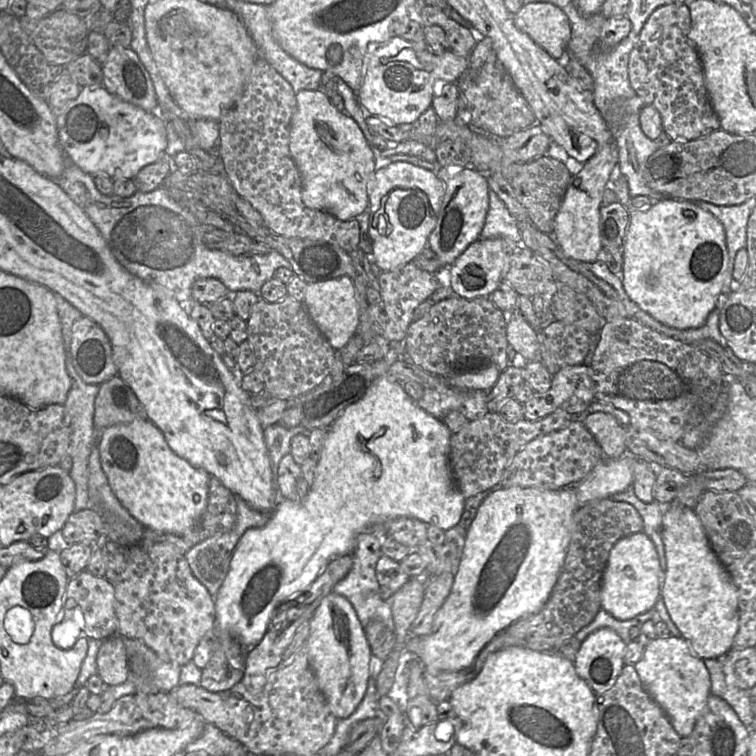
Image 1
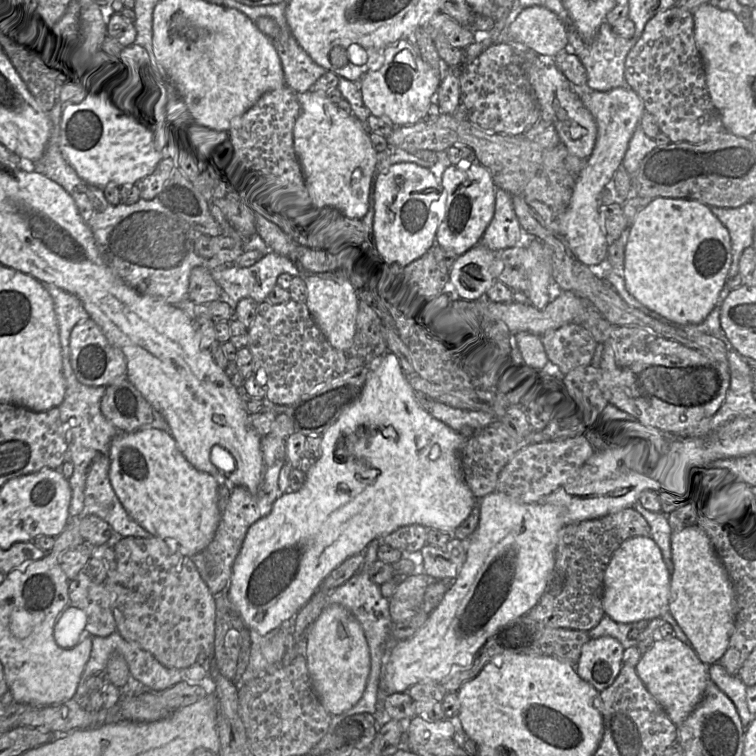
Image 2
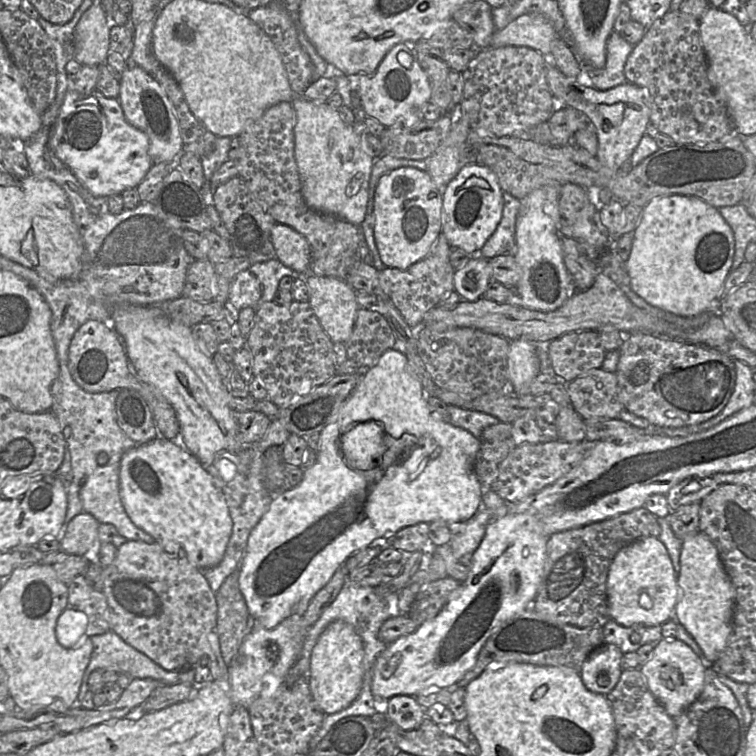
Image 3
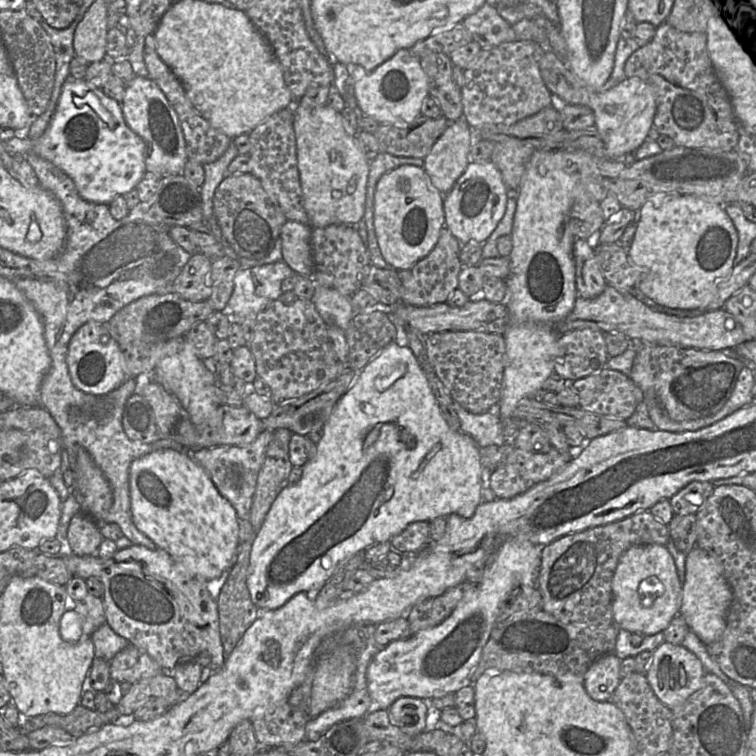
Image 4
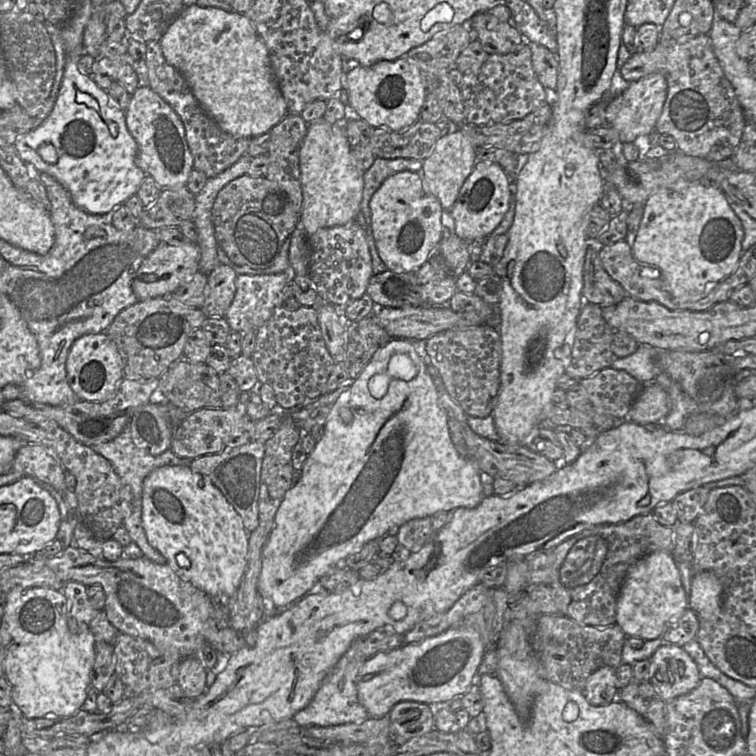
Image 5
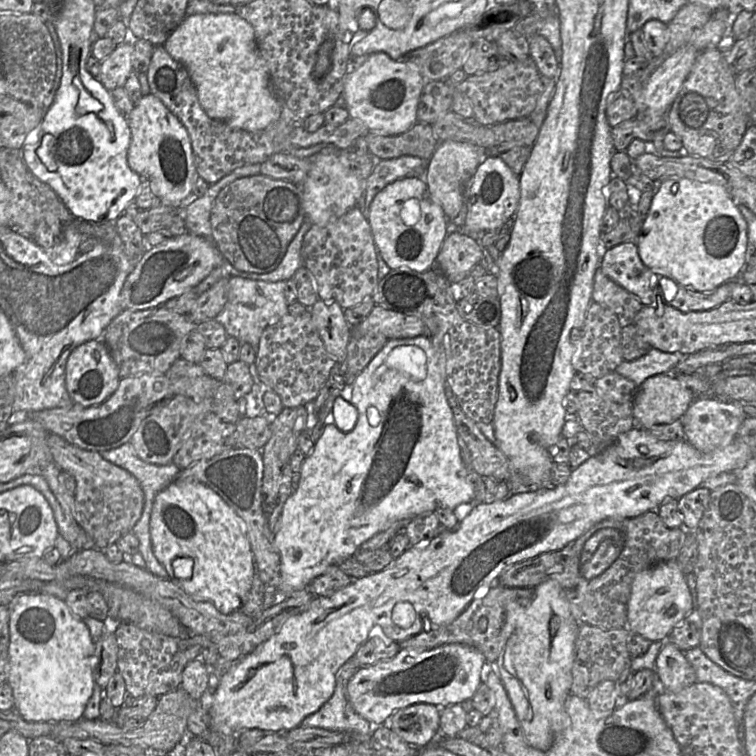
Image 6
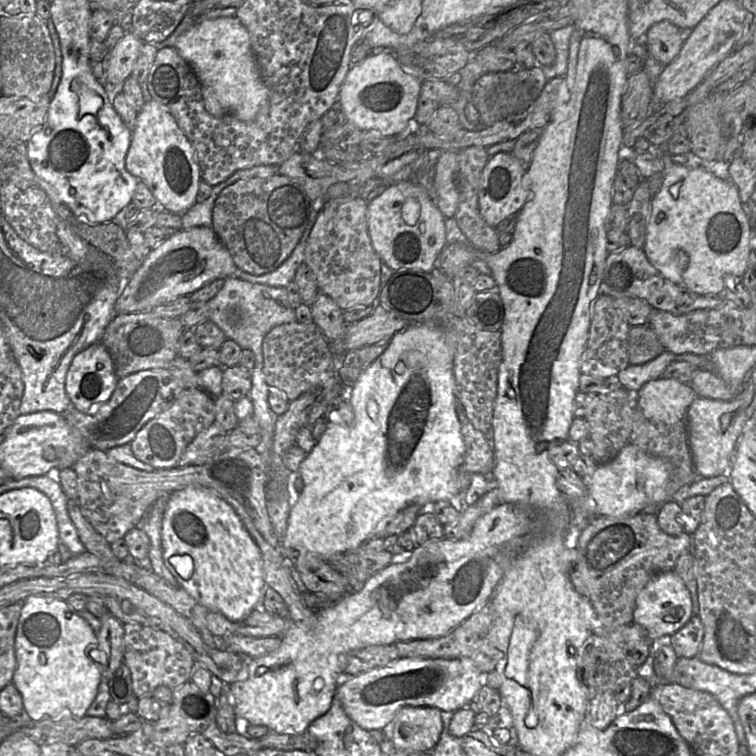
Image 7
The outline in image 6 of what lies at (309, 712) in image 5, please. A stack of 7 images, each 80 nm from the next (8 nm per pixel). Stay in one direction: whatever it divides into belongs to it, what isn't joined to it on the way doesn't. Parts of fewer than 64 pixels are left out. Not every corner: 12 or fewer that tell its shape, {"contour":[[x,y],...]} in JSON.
{"contour":[[352,658],[336,675],[332,696],[300,726],[369,738],[375,726],[353,710],[347,684]]}

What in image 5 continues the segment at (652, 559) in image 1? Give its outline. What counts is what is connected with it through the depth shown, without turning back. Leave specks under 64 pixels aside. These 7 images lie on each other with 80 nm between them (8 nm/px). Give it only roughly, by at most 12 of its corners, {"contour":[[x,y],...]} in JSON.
{"contour":[[673,554],[628,569],[616,624],[663,637],[688,608]]}

